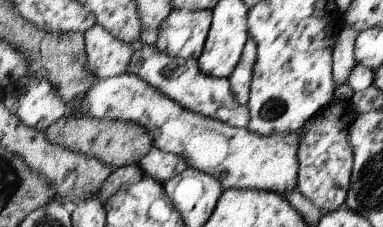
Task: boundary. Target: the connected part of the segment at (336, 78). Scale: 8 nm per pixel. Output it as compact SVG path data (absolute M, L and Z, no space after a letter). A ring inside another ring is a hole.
M344 25L343 30L336 38L335 46L331 56L333 57L333 82L343 84L348 80L354 66L354 46L359 31Z

